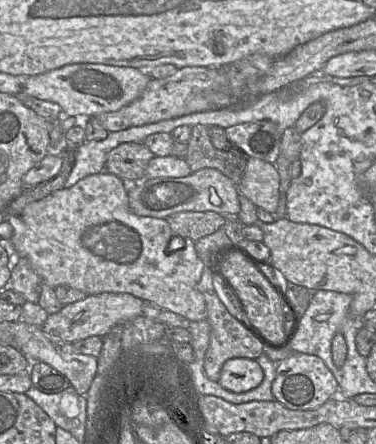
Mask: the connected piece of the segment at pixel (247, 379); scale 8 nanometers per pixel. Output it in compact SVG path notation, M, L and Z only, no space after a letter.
M232 358L223 364L218 383L226 390L242 393L259 386L263 377L263 370L255 360Z

